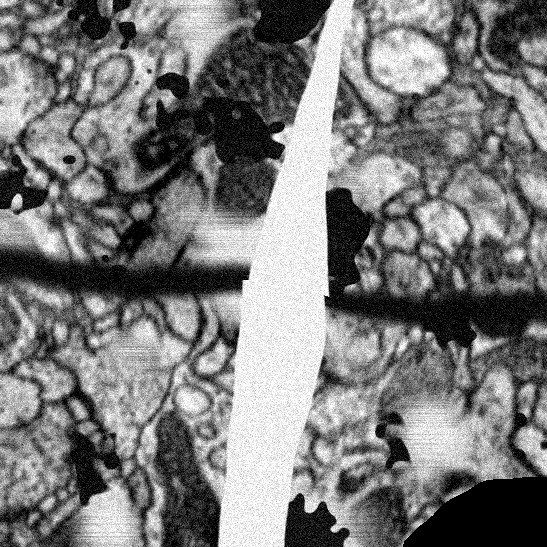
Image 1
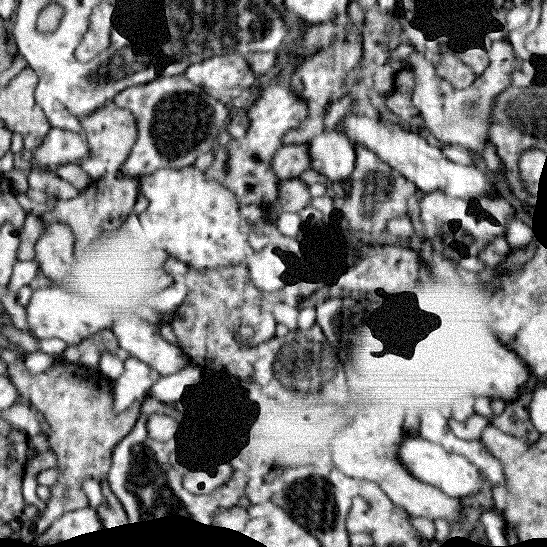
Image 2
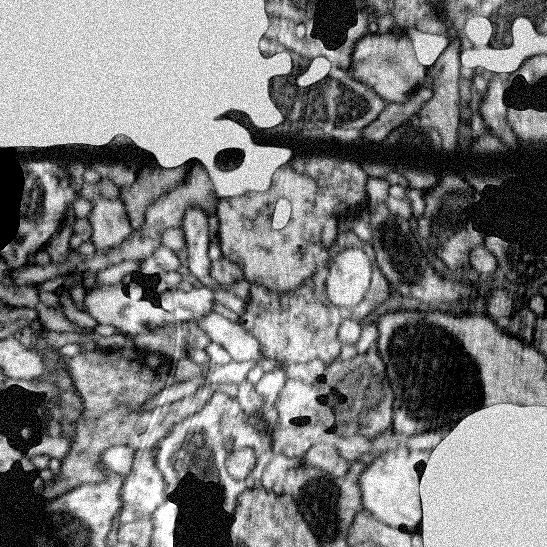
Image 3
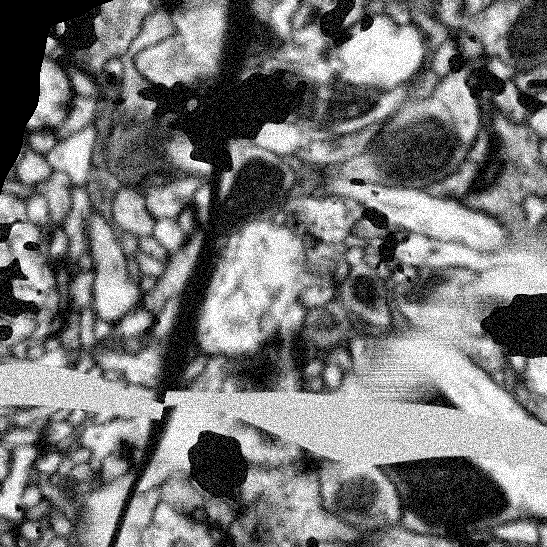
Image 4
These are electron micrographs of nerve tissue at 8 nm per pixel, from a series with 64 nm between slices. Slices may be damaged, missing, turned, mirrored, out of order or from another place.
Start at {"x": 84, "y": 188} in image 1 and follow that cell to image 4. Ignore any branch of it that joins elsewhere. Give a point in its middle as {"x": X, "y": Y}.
{"x": 171, "y": 201}

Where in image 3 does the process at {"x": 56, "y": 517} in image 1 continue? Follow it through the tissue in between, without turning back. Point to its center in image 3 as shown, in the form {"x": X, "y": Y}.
{"x": 119, "y": 377}

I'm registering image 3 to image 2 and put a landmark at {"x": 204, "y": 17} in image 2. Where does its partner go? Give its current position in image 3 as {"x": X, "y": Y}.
{"x": 294, "y": 95}

